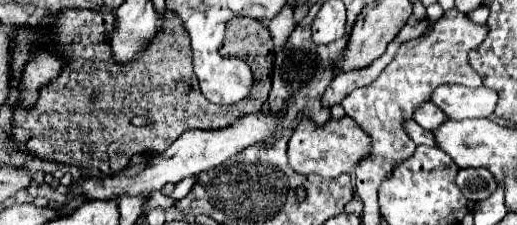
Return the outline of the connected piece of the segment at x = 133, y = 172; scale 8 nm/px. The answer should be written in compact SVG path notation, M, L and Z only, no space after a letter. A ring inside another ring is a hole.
M256 113L256 115L246 115L240 121L236 121L234 125L226 127L226 129L218 129L218 131L200 131L200 129L192 129L182 133L172 147L168 147L163 154L155 155L147 161L136 163L136 165L128 165L126 169L122 169L122 173L114 173L114 175L104 175L104 177L96 177L96 175L80 175L66 191L68 197L72 199L118 199L122 195L148 195L152 191L162 189L162 183L178 183L186 177L192 175L200 175L202 171L214 169L218 165L222 165L226 159L230 159L232 155L240 153L244 147L256 143L256 141L264 141L272 135L276 127L276 117L268 117L266 113Z

